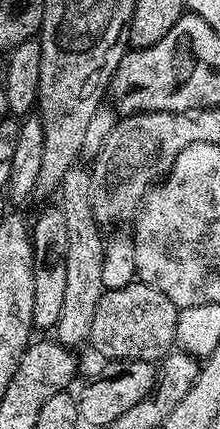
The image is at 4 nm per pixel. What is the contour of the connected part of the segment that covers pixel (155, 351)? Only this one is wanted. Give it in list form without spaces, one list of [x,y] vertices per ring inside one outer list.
[[[137,279],[119,289],[105,290],[96,303],[96,315],[92,315],[89,348],[112,361],[161,362],[176,345],[178,310],[168,295]]]

